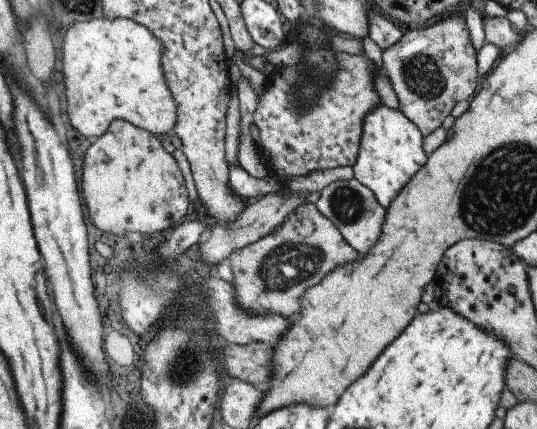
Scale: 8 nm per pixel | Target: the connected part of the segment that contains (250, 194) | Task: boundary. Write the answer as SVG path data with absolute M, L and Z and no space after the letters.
M230 164L229 168L229 188L240 199L248 201L255 200L262 195L272 192L279 192L282 184L276 182L276 178L266 176L266 178L254 178L248 174L244 168Z

